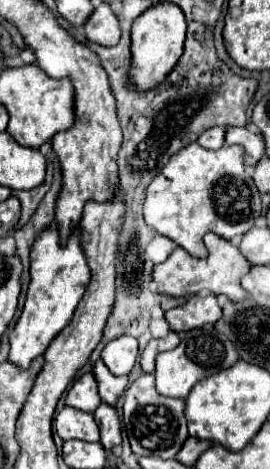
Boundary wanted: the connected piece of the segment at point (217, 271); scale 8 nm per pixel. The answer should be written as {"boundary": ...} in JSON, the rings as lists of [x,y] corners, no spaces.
{"boundary":[[[207,233],[205,235],[205,247],[209,255],[205,259],[197,259],[185,253],[185,249],[177,247],[167,261],[157,263],[153,267],[153,281],[157,283],[157,291],[165,297],[191,297],[197,293],[213,293],[213,295],[227,295],[231,301],[241,301],[247,297],[247,291],[239,285],[241,277],[251,269],[249,261],[239,253],[235,245],[231,245],[227,239]]]}

